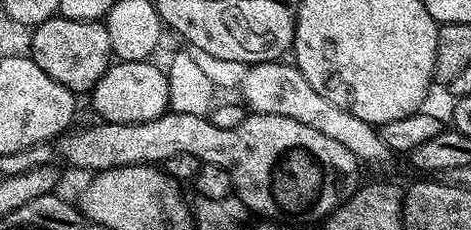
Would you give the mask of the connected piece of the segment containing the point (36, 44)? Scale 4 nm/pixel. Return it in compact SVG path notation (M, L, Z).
M55 16L39 26L33 27L30 38L29 57L34 59L52 80L64 84L64 88L73 90L75 95L93 91L95 84L104 76L112 64L108 28L105 21L89 22L88 20L68 20Z

